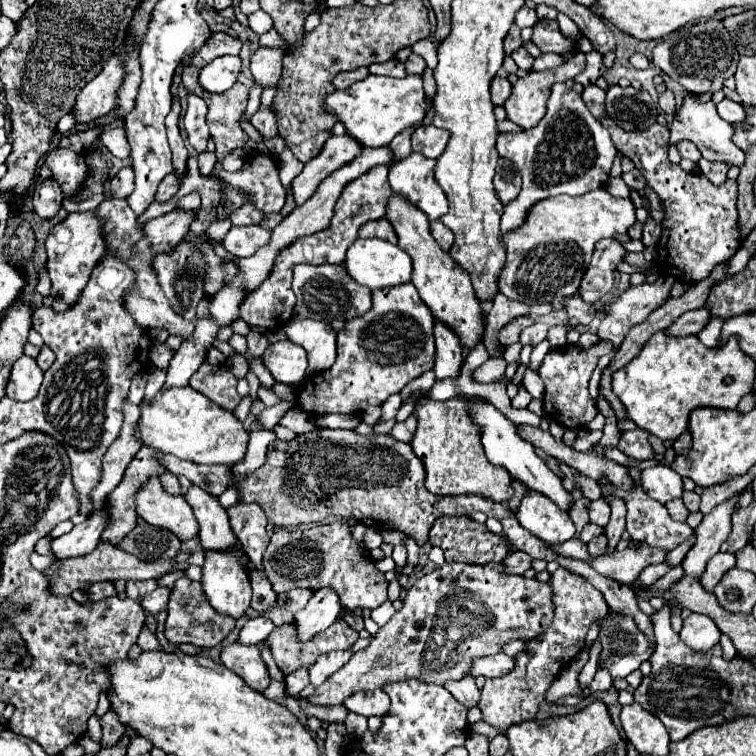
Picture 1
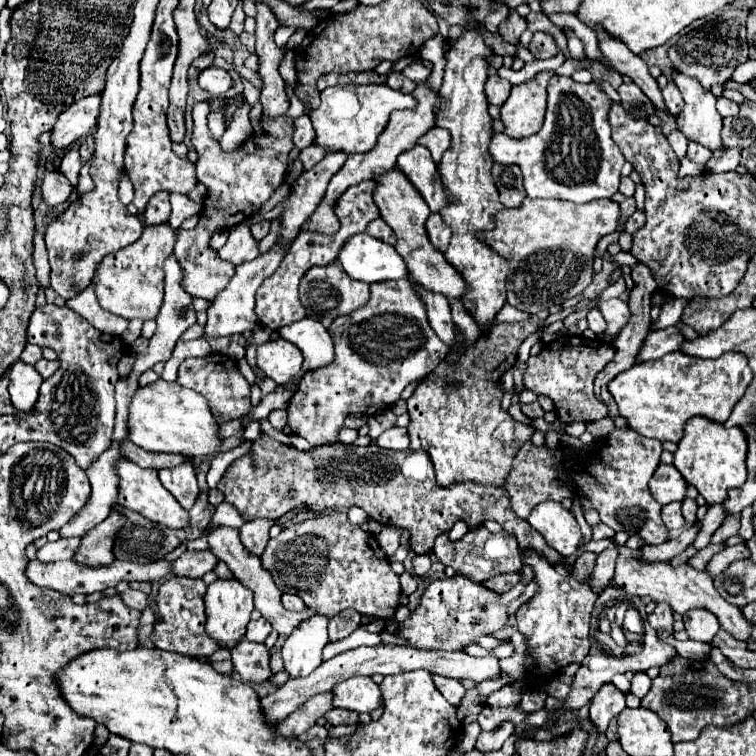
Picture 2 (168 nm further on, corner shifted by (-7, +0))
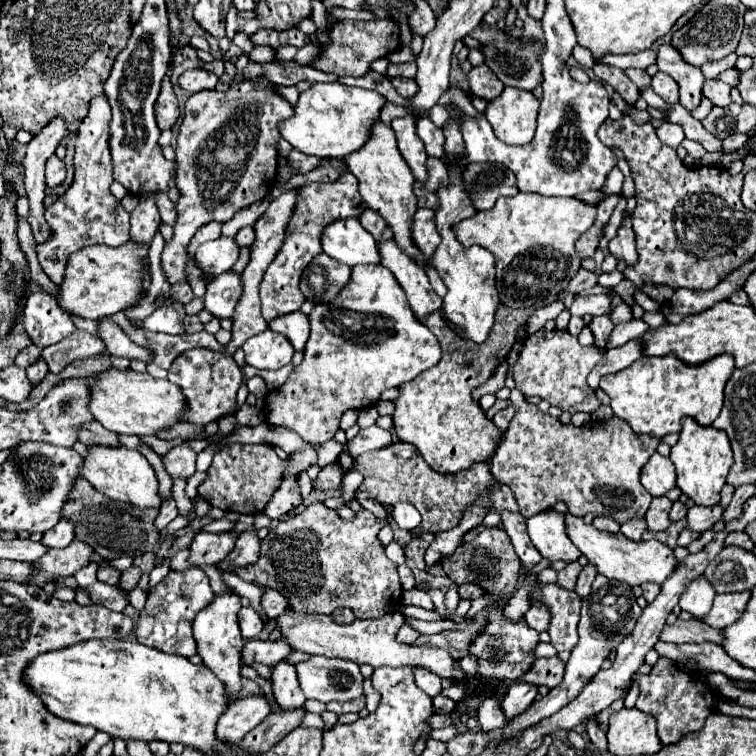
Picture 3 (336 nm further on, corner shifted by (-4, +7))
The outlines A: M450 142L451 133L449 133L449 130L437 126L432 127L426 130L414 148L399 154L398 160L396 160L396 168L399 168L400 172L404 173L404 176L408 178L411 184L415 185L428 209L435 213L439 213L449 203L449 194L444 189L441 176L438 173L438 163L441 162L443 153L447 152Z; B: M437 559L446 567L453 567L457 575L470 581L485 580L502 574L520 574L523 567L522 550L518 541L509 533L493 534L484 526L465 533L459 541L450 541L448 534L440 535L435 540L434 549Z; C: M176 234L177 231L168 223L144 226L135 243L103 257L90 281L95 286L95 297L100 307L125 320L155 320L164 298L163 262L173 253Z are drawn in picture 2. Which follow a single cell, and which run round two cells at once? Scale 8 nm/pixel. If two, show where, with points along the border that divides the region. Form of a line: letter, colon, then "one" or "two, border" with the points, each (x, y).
A: two, border (418, 144), (422, 144), (430, 152), (432, 159), (437, 164)
B: one
C: one

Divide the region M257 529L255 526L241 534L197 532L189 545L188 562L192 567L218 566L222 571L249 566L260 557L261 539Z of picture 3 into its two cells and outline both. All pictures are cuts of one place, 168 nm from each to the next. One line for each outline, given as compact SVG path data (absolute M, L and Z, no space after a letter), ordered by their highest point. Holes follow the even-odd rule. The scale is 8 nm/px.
M258 526L252 527L237 536L236 543L224 561L217 564L222 571L249 566L260 557L261 539L258 538Z
M201 531L195 534L189 545L188 562L192 567L217 566L234 549L238 533L234 531L213 534Z

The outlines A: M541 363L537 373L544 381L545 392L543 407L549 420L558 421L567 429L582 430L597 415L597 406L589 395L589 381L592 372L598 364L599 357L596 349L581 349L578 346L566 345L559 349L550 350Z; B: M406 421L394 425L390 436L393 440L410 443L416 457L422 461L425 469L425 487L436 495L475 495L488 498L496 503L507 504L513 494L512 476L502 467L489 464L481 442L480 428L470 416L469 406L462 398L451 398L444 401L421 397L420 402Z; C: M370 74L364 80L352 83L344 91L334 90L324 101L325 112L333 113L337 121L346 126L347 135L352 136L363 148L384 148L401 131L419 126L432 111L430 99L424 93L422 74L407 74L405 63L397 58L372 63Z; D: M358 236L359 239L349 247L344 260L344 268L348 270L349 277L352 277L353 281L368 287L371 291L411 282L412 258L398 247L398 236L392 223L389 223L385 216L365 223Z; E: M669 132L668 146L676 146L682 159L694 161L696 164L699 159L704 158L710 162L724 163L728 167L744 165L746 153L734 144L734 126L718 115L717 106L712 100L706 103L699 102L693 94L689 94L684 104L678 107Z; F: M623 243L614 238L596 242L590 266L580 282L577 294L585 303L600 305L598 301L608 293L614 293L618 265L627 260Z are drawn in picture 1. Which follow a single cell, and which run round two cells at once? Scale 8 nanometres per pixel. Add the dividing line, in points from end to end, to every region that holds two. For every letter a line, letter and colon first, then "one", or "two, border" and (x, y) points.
A: one
B: two, border (414, 414), (416, 415), (416, 426), (410, 442)
C: two, border (406, 73), (401, 77), (370, 74)
D: two, border (359, 238), (383, 238), (396, 244)
E: two, border (676, 145), (680, 140), (690, 140), (697, 147), (701, 157)
F: one

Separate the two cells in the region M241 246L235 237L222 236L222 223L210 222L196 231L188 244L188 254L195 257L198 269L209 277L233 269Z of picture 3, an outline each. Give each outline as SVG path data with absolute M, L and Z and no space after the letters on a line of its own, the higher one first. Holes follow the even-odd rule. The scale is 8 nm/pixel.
M210 222L209 224L204 224L204 226L201 226L201 228L196 231L190 244L188 244L188 254L190 254L191 257L195 257L196 250L198 250L200 245L219 238L220 236L222 236L222 223Z
M220 236L205 242L195 253L198 269L209 277L216 277L224 271L233 269L238 261L240 249L241 246L239 246L239 242L236 242L235 237Z

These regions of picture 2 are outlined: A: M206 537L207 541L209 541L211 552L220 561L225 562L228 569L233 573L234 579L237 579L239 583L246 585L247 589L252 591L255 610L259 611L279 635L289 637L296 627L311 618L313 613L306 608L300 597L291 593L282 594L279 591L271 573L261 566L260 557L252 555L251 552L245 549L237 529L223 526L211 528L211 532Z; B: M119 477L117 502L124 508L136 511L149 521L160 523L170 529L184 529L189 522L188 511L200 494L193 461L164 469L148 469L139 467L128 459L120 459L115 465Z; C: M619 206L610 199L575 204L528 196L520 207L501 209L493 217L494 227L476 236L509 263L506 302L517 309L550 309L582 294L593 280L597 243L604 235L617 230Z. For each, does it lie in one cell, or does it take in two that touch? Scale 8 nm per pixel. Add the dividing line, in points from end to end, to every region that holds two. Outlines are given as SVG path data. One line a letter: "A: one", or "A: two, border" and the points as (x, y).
A: two, border (282, 594), (280, 603), (287, 610), (298, 611), (306, 609)
B: two, border (158, 470), (157, 475), (162, 486), (187, 511)
C: one

